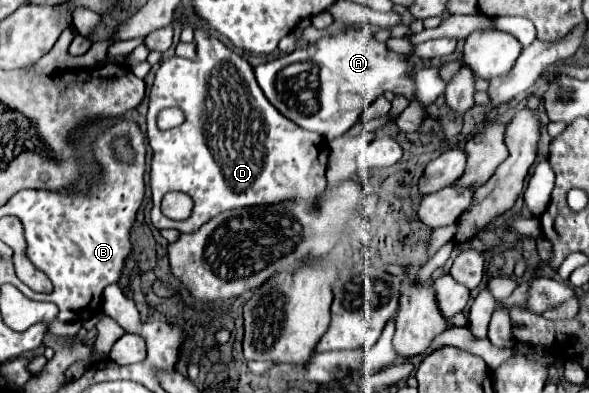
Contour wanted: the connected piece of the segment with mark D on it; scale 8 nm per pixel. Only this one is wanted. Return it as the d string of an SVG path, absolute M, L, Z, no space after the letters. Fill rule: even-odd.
M196 28L196 58L168 58L162 60L156 70L152 92L150 92L150 108L148 108L148 144L154 150L152 166L150 166L150 188L152 188L152 224L162 228L176 228L180 232L194 232L212 216L242 208L242 206L258 206L258 204L276 204L280 200L302 198L312 200L326 188L326 164L328 164L328 146L326 140L316 134L292 124L292 120L284 118L272 104L264 98L260 90L254 68L236 52L226 48L218 38L210 36L208 30ZM164 108L180 108L184 112L184 122L170 130L160 130L156 124L156 116ZM166 192L184 192L192 198L194 208L186 220L170 220L160 212L160 200Z

